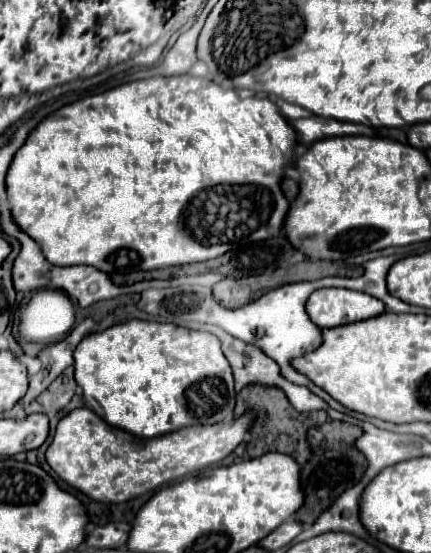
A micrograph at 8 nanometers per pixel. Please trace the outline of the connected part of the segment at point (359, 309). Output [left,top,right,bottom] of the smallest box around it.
[308,288,386,328]

